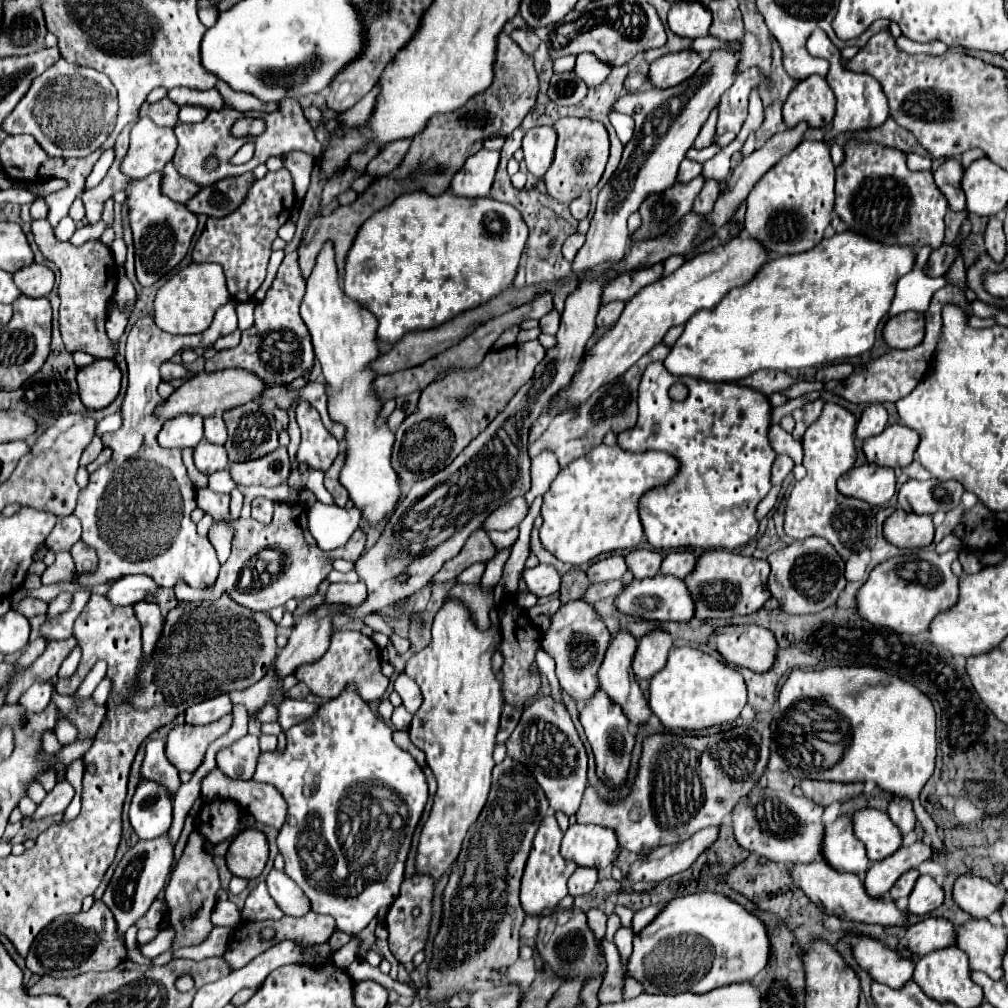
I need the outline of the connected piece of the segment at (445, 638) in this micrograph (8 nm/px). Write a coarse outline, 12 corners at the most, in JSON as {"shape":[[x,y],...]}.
{"shape":[[446,601],[406,675],[438,781],[414,865],[436,883],[490,793],[496,627]]}

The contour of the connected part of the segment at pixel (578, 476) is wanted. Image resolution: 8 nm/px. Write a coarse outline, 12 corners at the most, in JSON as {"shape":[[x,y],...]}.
{"shape":[[598,445],[542,503],[542,545],[582,565],[642,543],[638,497],[678,461]]}

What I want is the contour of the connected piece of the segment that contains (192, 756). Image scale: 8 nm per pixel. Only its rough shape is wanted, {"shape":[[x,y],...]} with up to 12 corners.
{"shape":[[232,715],[208,725],[178,725],[168,733],[166,757],[194,773],[208,745],[232,725]]}

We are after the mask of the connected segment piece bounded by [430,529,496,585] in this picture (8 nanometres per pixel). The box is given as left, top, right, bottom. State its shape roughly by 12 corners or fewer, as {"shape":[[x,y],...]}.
{"shape":[[476,529],[462,551],[444,563],[430,585],[456,579],[472,563],[486,563],[496,547]]}

